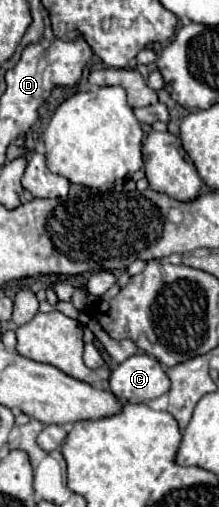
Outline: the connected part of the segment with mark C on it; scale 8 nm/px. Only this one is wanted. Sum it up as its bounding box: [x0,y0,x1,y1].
[109,353,169,403]

